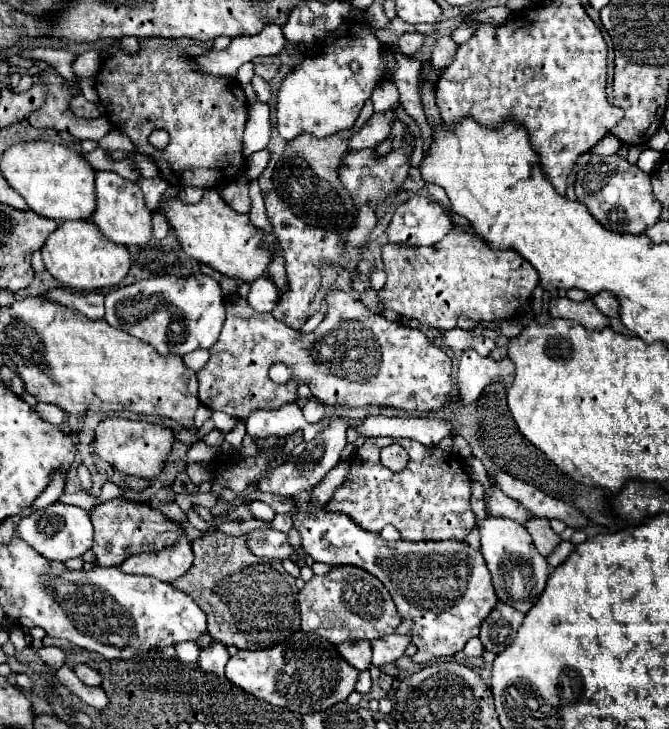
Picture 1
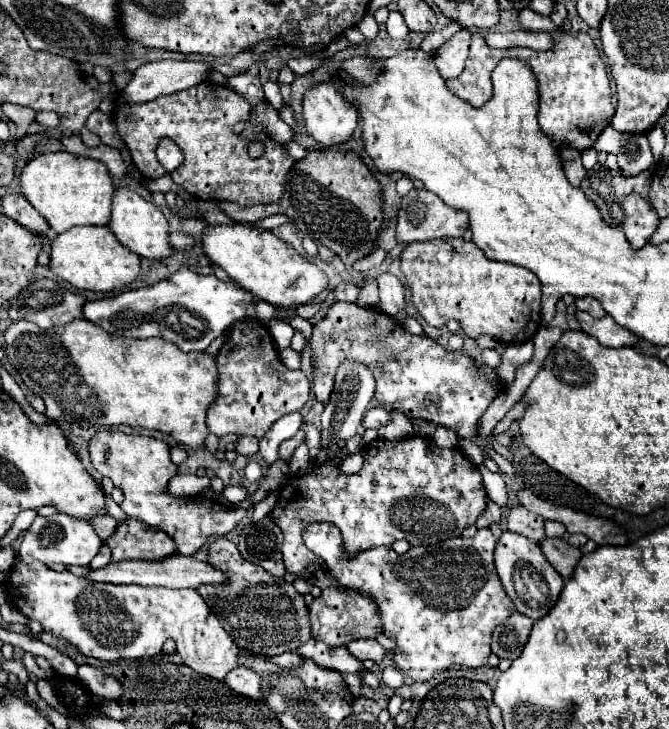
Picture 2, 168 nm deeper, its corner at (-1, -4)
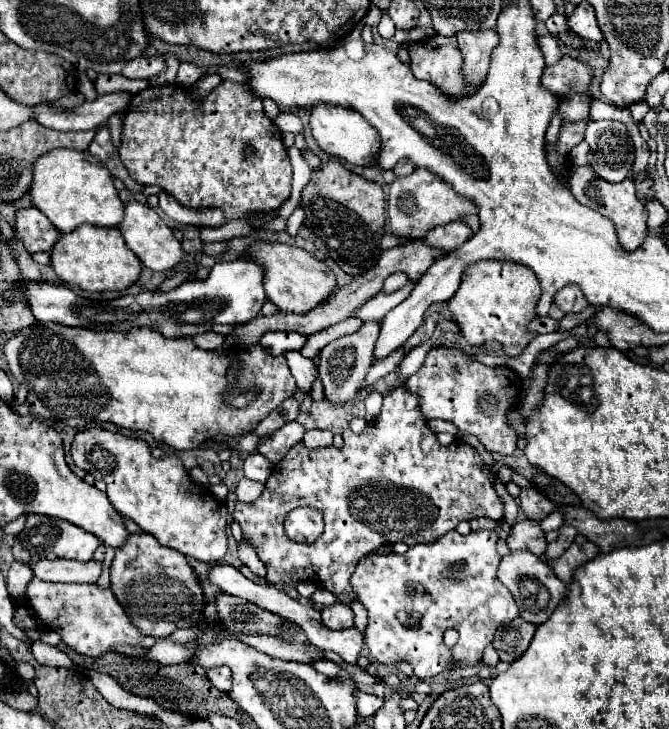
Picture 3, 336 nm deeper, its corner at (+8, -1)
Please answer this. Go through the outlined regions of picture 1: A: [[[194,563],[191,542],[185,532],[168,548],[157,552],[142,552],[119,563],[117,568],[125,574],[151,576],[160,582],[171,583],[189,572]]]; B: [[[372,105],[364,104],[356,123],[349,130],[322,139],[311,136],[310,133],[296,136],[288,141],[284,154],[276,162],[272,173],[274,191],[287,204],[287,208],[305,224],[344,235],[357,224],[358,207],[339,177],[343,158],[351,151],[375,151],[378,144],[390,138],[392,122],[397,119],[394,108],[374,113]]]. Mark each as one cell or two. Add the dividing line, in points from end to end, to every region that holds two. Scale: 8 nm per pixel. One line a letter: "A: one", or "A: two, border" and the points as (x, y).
A: one
B: two, border (373, 112), (363, 126), (349, 139), (348, 149), (350, 151)

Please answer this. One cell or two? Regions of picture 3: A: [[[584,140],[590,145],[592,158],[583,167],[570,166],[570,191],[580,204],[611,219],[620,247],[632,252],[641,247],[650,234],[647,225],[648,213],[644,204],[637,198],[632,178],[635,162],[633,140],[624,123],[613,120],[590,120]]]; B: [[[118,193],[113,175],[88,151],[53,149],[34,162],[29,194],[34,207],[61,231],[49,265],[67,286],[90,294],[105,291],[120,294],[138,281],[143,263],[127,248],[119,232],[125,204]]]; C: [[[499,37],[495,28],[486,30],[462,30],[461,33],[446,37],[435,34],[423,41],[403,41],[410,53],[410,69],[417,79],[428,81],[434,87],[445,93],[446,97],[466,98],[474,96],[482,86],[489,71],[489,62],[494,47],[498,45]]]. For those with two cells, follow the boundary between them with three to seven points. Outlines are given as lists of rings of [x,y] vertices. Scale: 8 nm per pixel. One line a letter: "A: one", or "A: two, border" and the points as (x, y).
A: two, border (588, 164), (599, 178), (609, 182), (620, 182), (626, 177), (631, 177)
B: two, border (118, 228), (83, 223), (69, 232), (61, 234)
C: two, border (456, 35), (458, 48), (462, 56), (462, 71), (466, 81), (475, 90)

